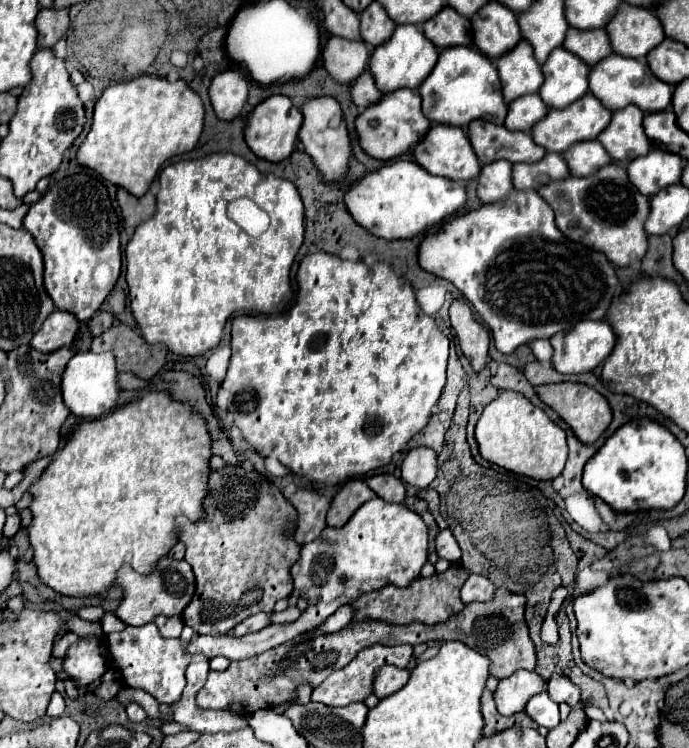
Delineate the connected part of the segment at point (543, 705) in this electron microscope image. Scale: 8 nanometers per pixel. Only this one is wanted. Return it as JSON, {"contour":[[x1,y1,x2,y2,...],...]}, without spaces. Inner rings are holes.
{"contour":[[542,691,526,703,526,713,542,727,554,729,560,723,560,713,558,713,558,703,554,703,548,695,548,691]]}

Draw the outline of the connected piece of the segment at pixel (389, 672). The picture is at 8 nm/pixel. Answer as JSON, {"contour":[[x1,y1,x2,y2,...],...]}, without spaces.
{"contour":[[384,665,376,671,374,675,374,693,378,699,384,699,392,693,396,693,398,689,402,689,408,681,410,671,408,669,400,669,394,665]]}

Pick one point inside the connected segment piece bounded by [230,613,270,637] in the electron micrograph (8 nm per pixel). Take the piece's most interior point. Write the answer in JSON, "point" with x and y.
{"point":[256,622]}

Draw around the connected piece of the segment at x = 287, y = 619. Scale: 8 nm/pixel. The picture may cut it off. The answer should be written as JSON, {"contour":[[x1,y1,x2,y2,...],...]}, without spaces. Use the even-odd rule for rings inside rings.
{"contour":[[288,607,282,613,274,613,274,619,276,619,276,623,294,623,300,615,302,615,302,611,298,607]]}

